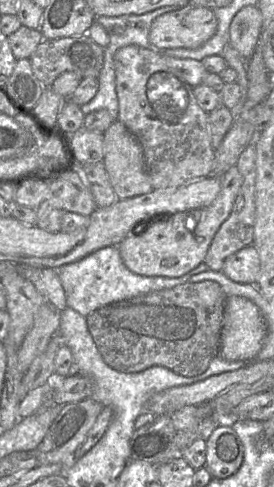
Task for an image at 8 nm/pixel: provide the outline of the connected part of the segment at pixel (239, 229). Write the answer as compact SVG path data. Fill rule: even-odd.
M249 144L240 154L236 164L242 175L242 184L236 196L229 217L222 223L208 249L204 262L211 271L222 271L226 258L244 247L253 245L256 218L255 183L256 183L256 147Z

